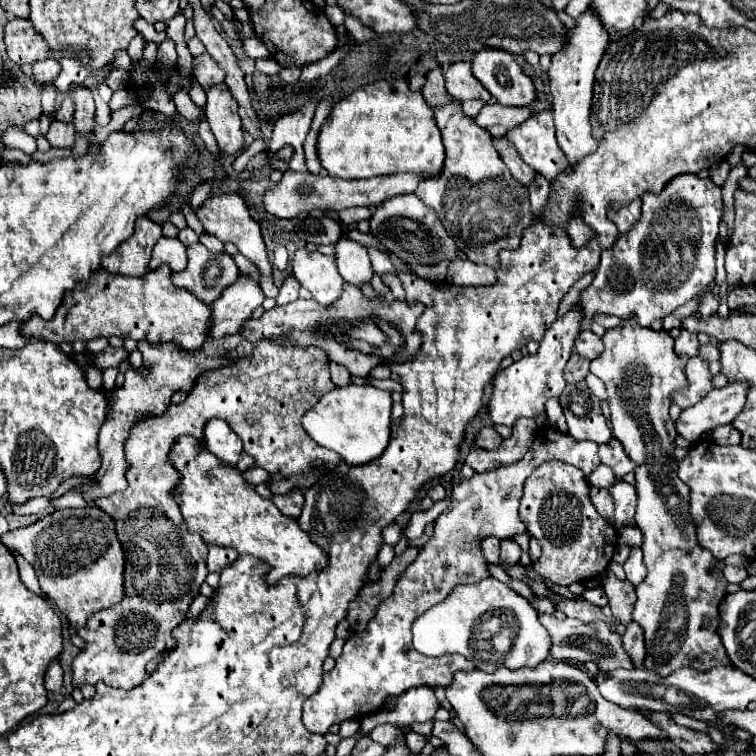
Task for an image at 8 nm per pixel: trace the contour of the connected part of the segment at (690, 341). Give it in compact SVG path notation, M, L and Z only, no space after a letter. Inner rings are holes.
M682 331L674 343L674 351L678 355L686 355L686 357L696 357L698 347L700 347L700 343L696 339L696 333L688 333L688 331Z

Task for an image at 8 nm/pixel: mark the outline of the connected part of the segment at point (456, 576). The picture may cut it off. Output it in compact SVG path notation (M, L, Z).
M540 427L528 449L528 453L514 465L492 469L486 473L474 473L470 479L462 479L452 487L452 501L434 521L434 533L418 549L416 561L398 579L394 593L380 603L374 619L368 623L364 635L352 633L346 641L342 655L336 659L336 667L322 675L320 689L304 701L302 723L310 733L324 735L330 725L368 715L378 711L386 699L398 697L410 687L446 687L450 685L456 669L472 669L472 663L460 655L426 657L412 647L412 623L420 613L444 599L452 587L462 583L478 583L490 575L484 561L480 541L484 537L518 535L526 531L526 525L518 517L518 505L524 489L524 481L544 461L564 461L584 471L588 481L590 473L600 465L598 445L592 441L576 441L568 433L554 427Z

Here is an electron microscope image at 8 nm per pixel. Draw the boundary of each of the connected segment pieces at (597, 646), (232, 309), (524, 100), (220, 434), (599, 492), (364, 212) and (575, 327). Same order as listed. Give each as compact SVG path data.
M540 613L540 623L548 629L548 635L552 641L552 649L550 649L552 659L560 659L560 661L568 661L568 663L594 661L594 663L598 663L600 673L610 673L612 669L618 669L618 667L624 667L624 669L634 667L628 653L624 653L624 649L622 649L620 635L614 633L604 621L582 623L582 621L570 619L570 617L566 617L564 621L558 621L552 613Z
M240 275L240 279L210 305L212 319L208 327L208 339L220 339L238 333L240 327L250 319L252 311L262 305L262 301L264 293L260 285Z
M482 49L472 61L472 73L500 105L524 107L536 99L532 77L524 75L514 55L498 49Z
M216 417L208 419L204 425L204 443L206 443L206 449L210 453L216 453L220 461L236 467L240 453L242 453L242 441L228 427L226 421L220 421Z
M592 487L590 489L590 501L606 521L614 521L614 517L612 517L614 515L614 501L612 501L612 495L606 489Z
M351 207L338 212L341 223L344 225L352 225L361 220L369 219L371 216L371 209L368 207Z
M574 307L562 319L554 321L554 325L548 329L544 339L540 341L540 349L536 355L526 355L520 361L512 363L508 369L502 369L496 373L492 381L492 393L488 399L488 411L494 425L512 427L520 417L536 417L544 413L546 399L558 397L564 391L566 381L564 381L562 369L580 333L580 325L582 325L582 317L578 313L578 307Z

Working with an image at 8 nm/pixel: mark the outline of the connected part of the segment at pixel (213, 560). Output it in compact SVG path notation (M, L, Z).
M208 547L208 569L214 573L220 573L224 567L228 567L234 559L238 557L238 553L234 553L232 549L226 547Z

